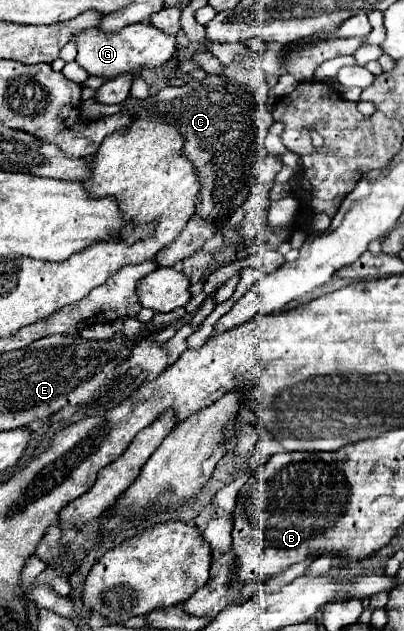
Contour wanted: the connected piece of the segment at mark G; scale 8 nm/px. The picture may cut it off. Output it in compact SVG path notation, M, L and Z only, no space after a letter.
M142 21L142 23L128 25L120 29L118 33L104 33L104 31L98 31L98 27L84 29L84 31L78 31L72 37L72 41L76 43L76 49L78 49L76 63L82 69L86 69L90 75L102 75L102 77L112 79L126 71L138 73L140 69L150 69L150 67L166 63L174 55L176 39L152 27L148 21Z

